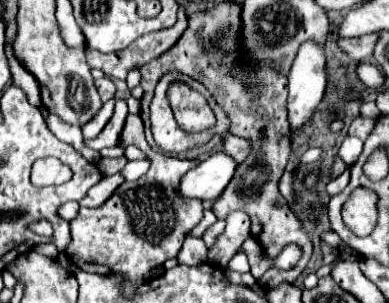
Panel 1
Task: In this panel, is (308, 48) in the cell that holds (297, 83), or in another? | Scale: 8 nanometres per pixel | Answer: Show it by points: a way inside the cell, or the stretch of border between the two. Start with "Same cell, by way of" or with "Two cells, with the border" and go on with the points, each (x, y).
Same cell, by way of (305, 66)

